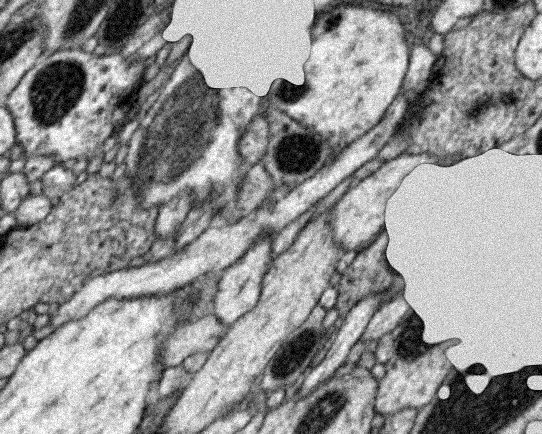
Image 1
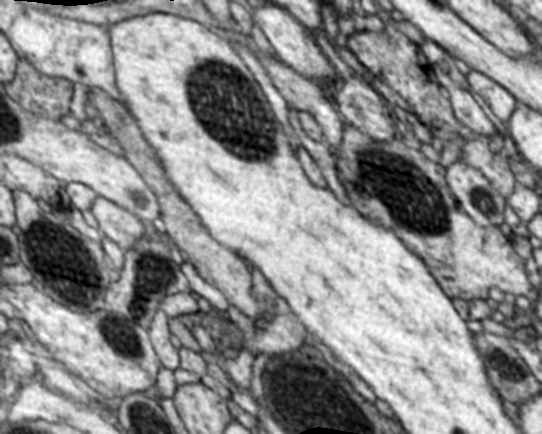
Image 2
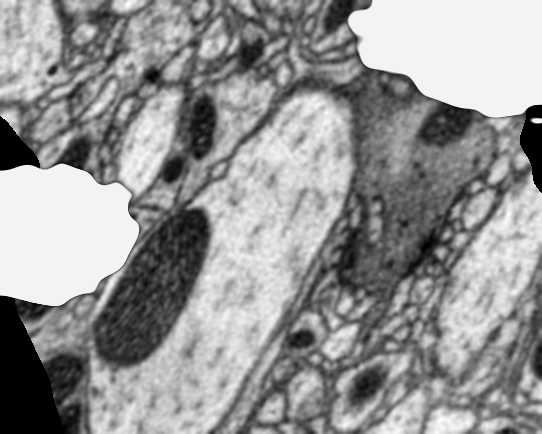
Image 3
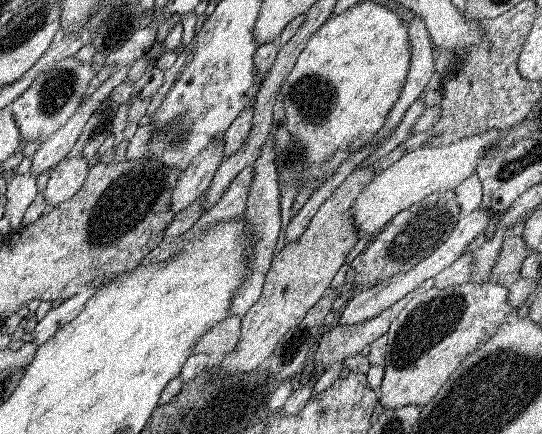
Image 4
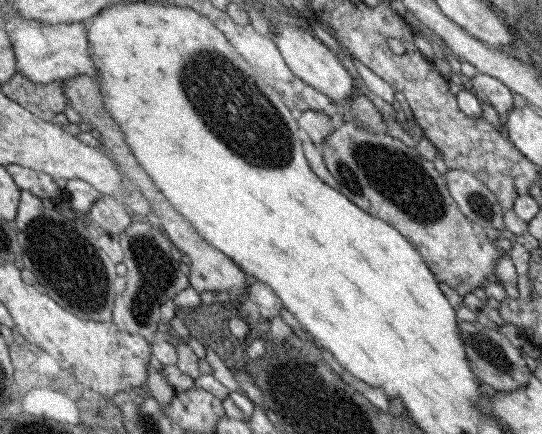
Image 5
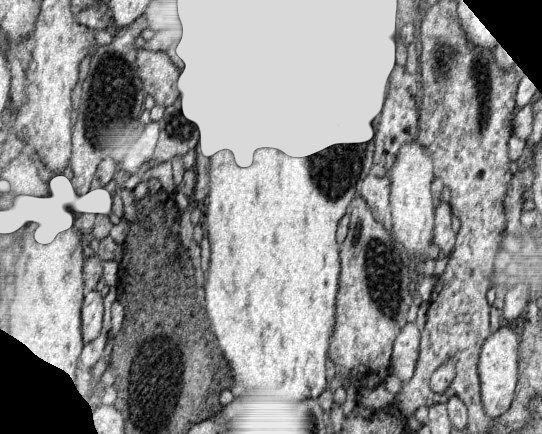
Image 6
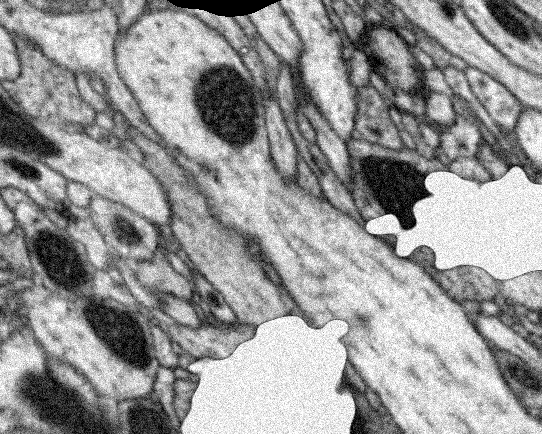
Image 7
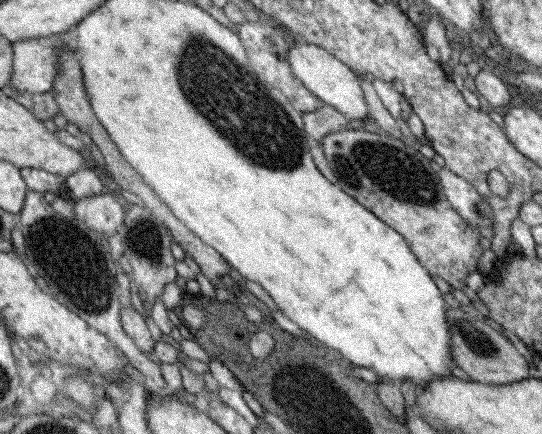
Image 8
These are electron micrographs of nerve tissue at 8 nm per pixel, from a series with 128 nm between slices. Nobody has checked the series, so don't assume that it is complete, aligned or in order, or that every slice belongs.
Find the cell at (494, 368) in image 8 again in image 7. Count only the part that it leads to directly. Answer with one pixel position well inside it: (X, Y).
(534, 391)

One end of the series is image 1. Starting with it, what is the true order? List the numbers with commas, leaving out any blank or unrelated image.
1, 4, 7, 2, 5, 8, 6, 3

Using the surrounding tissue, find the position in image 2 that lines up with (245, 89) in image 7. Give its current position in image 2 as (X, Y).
(245, 89)

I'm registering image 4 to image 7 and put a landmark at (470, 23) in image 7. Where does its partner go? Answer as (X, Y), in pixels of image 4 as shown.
(71, 23)

